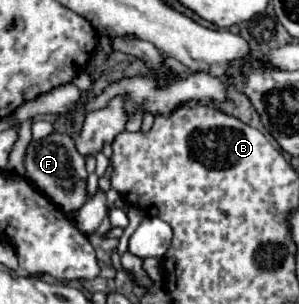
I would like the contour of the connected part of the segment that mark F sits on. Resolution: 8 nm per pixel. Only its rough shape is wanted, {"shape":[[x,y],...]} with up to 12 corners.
{"shape":[[68,134],[30,142],[26,180],[64,214],[86,200],[86,160]]}

